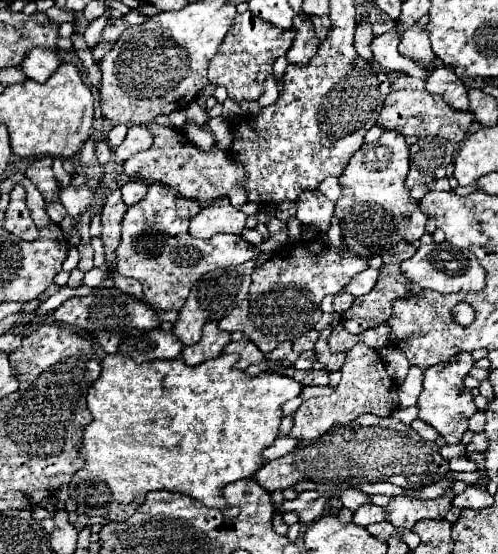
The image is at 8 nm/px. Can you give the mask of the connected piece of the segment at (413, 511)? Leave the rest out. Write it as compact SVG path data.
M447 490L441 498L435 498L435 500L419 500L419 498L405 498L405 496L391 498L387 506L387 520L393 526L407 528L407 530L411 530L415 522L425 520L425 518L441 520L449 512L453 496L455 494Z

